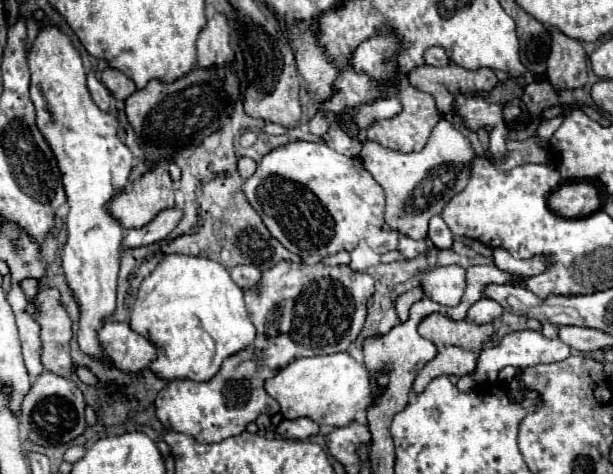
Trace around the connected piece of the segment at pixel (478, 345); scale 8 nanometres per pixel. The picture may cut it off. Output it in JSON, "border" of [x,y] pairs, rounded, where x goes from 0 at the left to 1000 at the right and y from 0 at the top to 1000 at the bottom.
{"border":[[[700,662],[700,667],[693,667],[693,675],[687,675],[680,696],[690,713],[710,722],[710,730],[713,730],[713,751],[690,772],[690,781],[680,789],[680,797],[674,806],[674,827],[687,831],[693,823],[693,814],[713,793],[746,793],[746,797],[752,797],[759,789],[768,789],[778,776],[781,743],[801,717],[808,692],[804,692],[804,684],[775,684],[775,679],[742,684],[739,675],[729,675],[719,662]]]}

